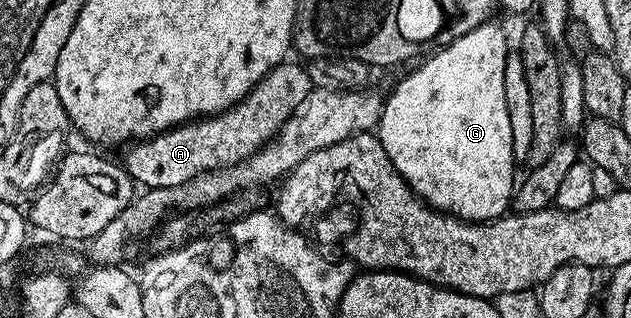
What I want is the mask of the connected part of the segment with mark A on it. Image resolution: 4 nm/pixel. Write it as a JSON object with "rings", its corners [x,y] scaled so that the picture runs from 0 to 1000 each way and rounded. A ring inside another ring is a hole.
{"rings":[[[463,186],[434,208],[414,255],[407,255],[406,270],[368,340],[358,352],[338,362],[334,368],[319,368],[301,381],[295,393],[279,393],[260,418],[250,418],[246,431],[236,431],[227,443],[219,443],[201,459],[203,484],[193,497],[193,516],[203,535],[203,547],[217,585],[236,594],[274,594],[284,582],[293,582],[298,569],[306,569],[314,550],[333,544],[339,531],[357,531],[366,519],[376,519],[379,506],[387,506],[396,487],[403,487],[414,462],[425,453],[445,399],[460,374],[463,352],[485,311],[485,299],[494,289],[498,270],[487,214],[479,201],[468,204]]]}

